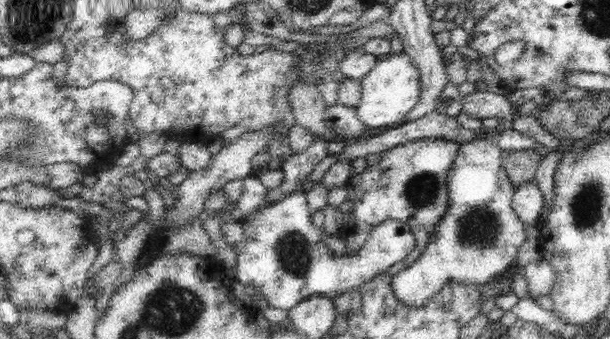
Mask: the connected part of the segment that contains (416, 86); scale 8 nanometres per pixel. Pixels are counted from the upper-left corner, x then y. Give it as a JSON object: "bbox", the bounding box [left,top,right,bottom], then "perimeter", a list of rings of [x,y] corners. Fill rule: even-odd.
{"bbox":[355,52,421,130],"perimeter":[[[405,52],[399,55],[389,55],[388,59],[381,59],[373,66],[373,69],[363,77],[361,81],[361,99],[355,105],[357,116],[360,117],[361,122],[368,127],[368,130],[380,127],[391,127],[402,124],[402,120],[412,111],[413,107],[419,101],[421,95],[421,84],[419,81],[419,70],[417,66],[412,63],[412,58]]]}

